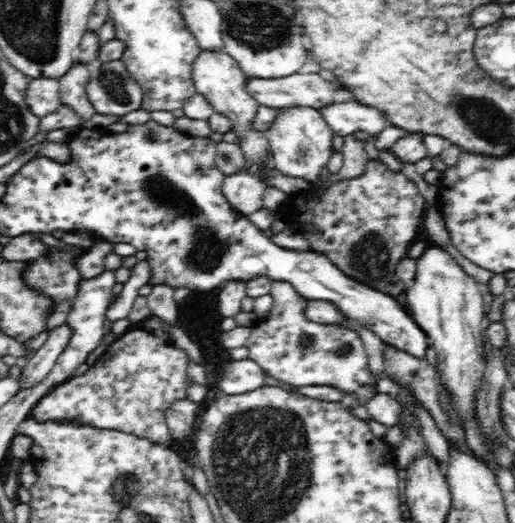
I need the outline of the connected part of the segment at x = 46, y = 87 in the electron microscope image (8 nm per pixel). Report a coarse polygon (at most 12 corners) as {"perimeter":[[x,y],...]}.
{"perimeter":[[57,78],[30,79],[24,102],[43,118],[60,106]]}

